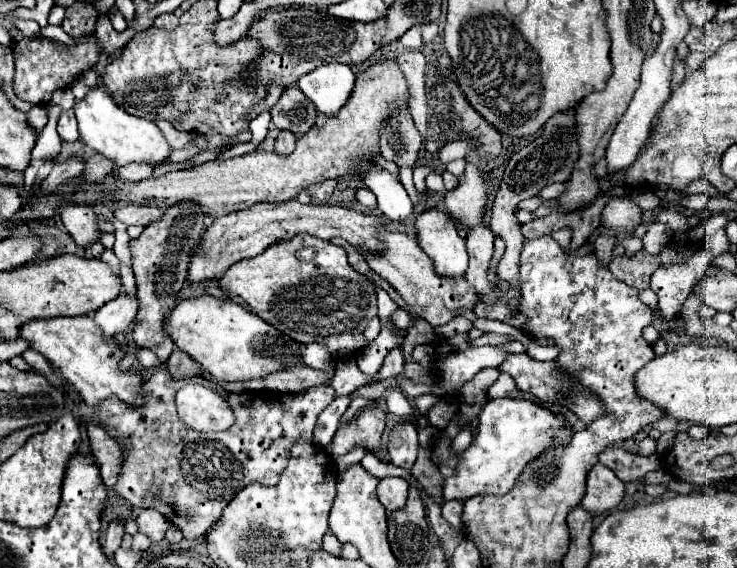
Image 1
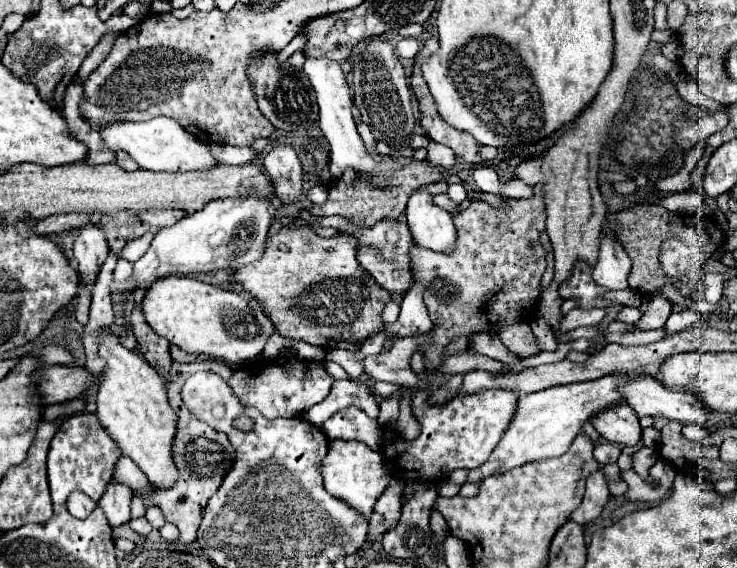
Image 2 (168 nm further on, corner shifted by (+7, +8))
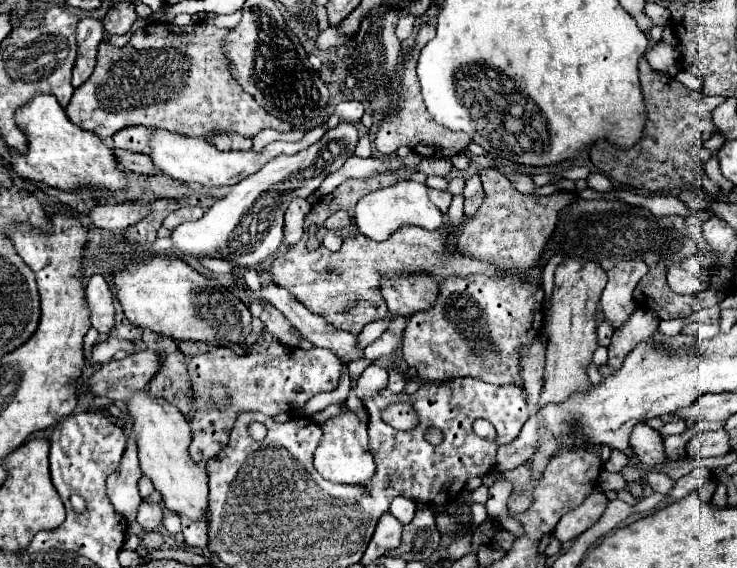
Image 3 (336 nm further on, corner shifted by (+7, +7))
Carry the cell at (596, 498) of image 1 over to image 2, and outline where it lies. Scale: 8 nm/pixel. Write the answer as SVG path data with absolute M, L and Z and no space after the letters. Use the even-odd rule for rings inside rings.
M598 468L596 472L592 472L586 478L586 492L582 498L582 504L572 512L572 520L576 524L588 524L594 518L598 518L606 506L606 502L610 500L610 490L608 490L608 478L602 472L602 468Z

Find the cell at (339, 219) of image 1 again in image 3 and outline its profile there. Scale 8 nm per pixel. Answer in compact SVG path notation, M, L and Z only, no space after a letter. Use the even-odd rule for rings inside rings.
M428 275L392 277L390 281L382 281L382 295L392 315L412 317L414 313L428 311L438 293L440 285Z

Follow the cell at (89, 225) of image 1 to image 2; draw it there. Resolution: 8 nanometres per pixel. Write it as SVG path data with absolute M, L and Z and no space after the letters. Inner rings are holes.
M86 222L82 228L78 228L78 236L74 240L74 258L84 282L90 282L100 272L106 254L108 242L104 238L104 232L96 224Z

